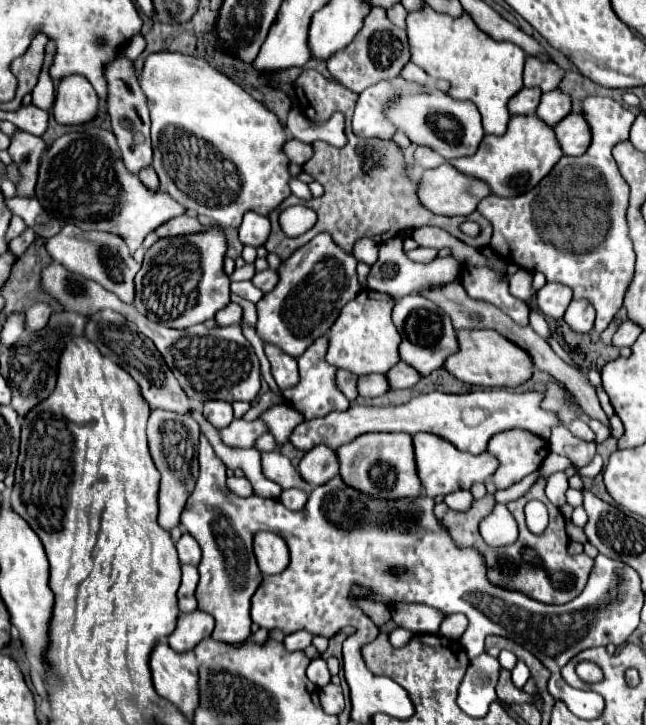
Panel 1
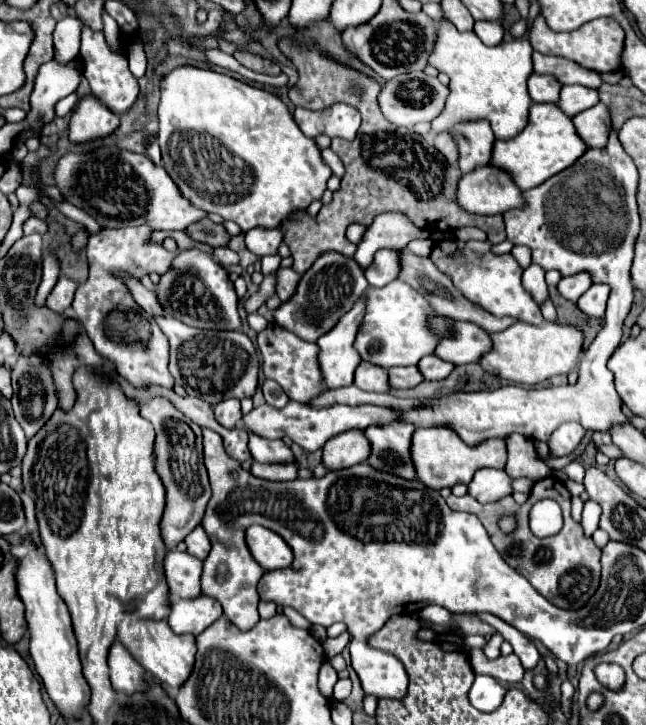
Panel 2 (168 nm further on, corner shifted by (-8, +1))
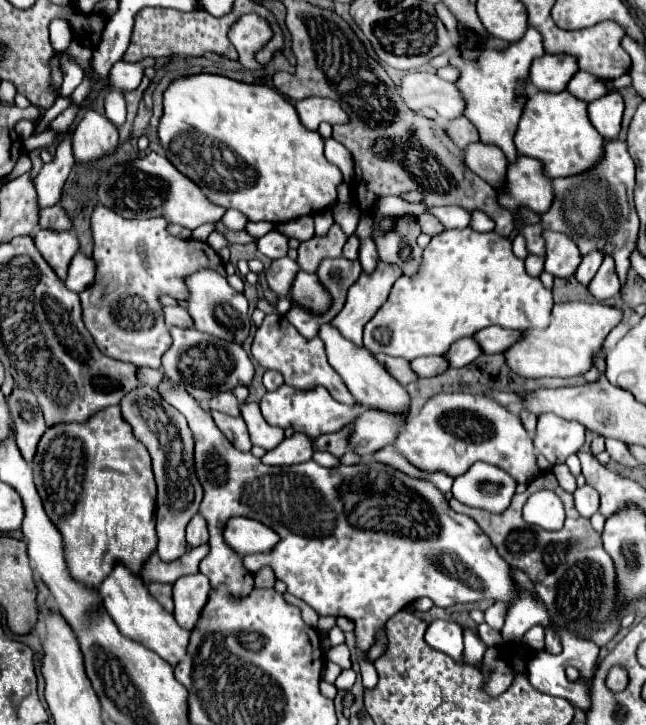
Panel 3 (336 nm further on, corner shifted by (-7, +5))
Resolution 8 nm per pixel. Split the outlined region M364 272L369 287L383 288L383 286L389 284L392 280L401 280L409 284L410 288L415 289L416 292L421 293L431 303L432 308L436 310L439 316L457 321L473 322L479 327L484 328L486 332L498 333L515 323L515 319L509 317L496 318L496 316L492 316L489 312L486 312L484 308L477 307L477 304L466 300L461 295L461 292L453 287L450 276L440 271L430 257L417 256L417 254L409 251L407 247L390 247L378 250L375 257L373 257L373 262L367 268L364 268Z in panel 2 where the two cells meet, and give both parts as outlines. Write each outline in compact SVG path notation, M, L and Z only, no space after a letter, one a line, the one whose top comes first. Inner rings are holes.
M404 246L397 248L397 251L400 264L398 280L406 282L406 284L409 284L410 288L421 293L423 297L431 303L432 308L436 310L439 316L448 317L448 319L457 321L473 322L490 333L501 332L515 323L515 319L509 317L496 318L496 316L492 316L489 312L486 312L484 308L477 307L477 304L466 300L464 296L461 295L461 292L453 287L450 276L440 271L430 257L424 258L423 256L417 256L417 254L409 251L407 247Z
M395 247L378 250L371 265L364 268L367 283L372 288L383 288L399 277L400 264L398 251Z

